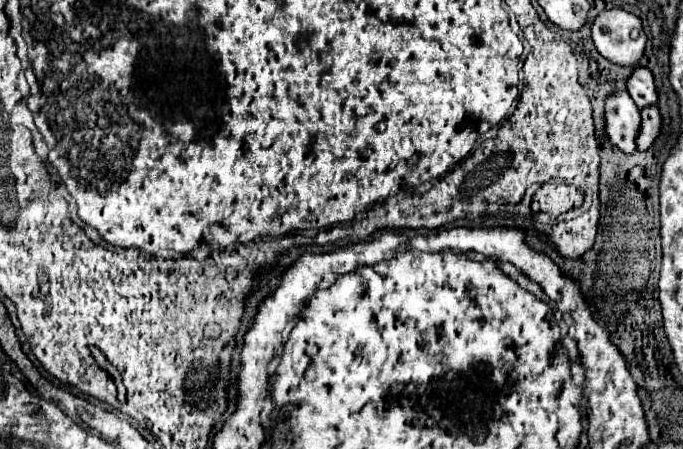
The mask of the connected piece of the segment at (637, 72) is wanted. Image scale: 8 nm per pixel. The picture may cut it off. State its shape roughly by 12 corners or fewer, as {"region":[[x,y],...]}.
{"region":[[634,68],[626,88],[638,108],[658,102],[648,68]]}

